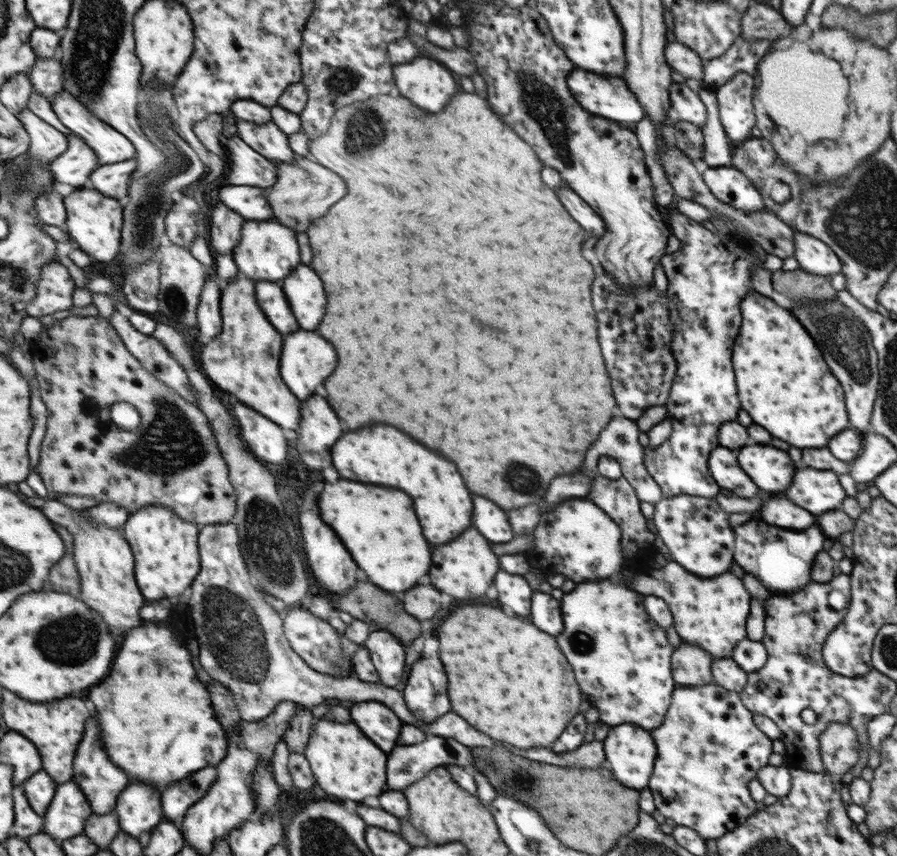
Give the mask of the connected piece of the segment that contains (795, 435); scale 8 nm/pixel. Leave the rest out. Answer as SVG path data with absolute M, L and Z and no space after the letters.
M748 292L742 303L742 314L744 332L740 332L740 344L736 344L732 364L736 364L736 380L740 380L740 400L744 400L744 410L774 438L780 438L796 448L826 446L834 434L848 426L848 414L844 406L844 390L826 366L822 352L788 310L776 306L772 299L758 292Z

